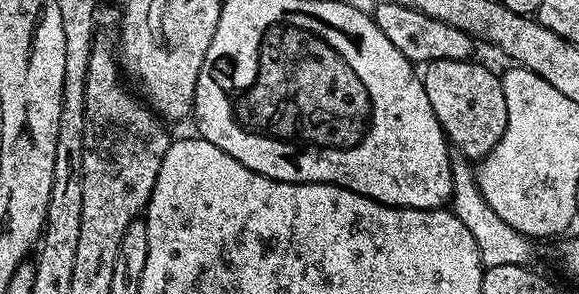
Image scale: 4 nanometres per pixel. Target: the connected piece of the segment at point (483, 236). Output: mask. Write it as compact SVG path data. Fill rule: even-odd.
M448 145L451 198L449 206L451 211L461 222L468 227L477 244L478 254L486 269L501 265L521 265L525 266L533 261L534 244L528 237L521 235L517 230L513 230L507 222L502 221L481 194L480 188L476 184L474 165L465 154L461 153L457 147Z

